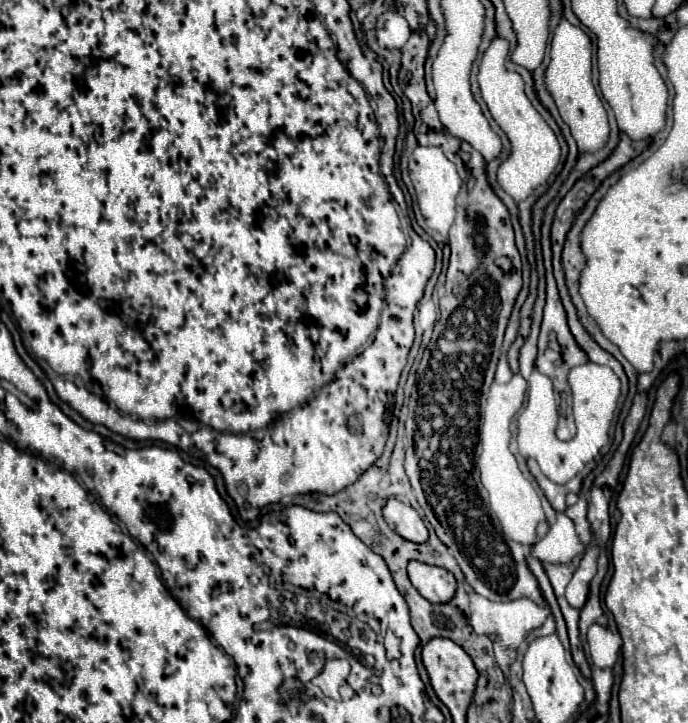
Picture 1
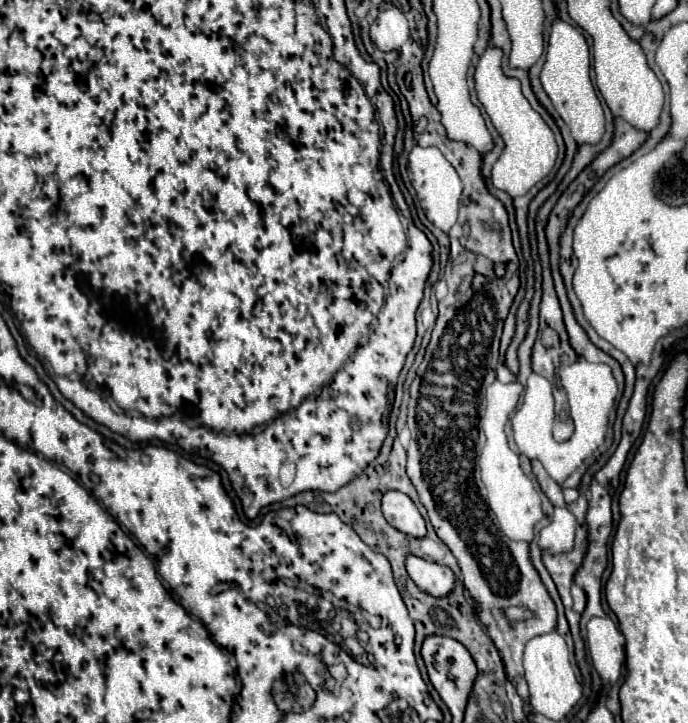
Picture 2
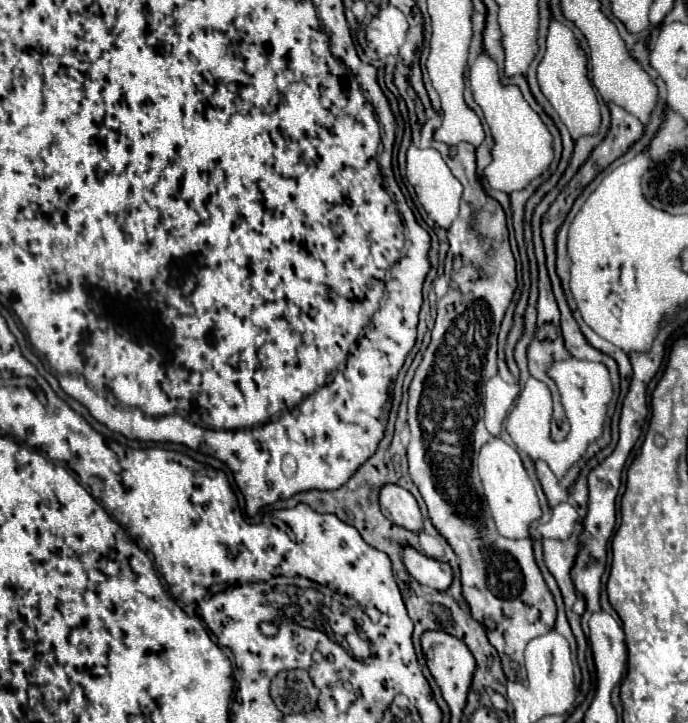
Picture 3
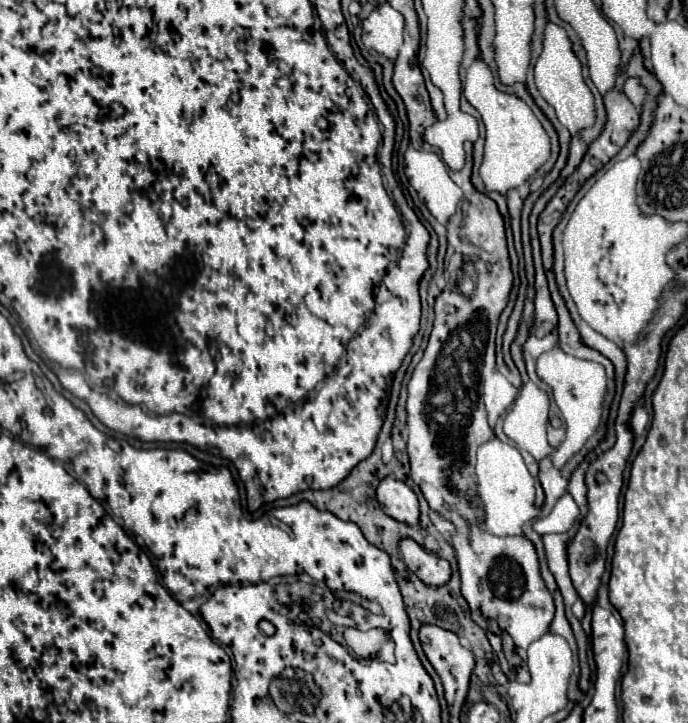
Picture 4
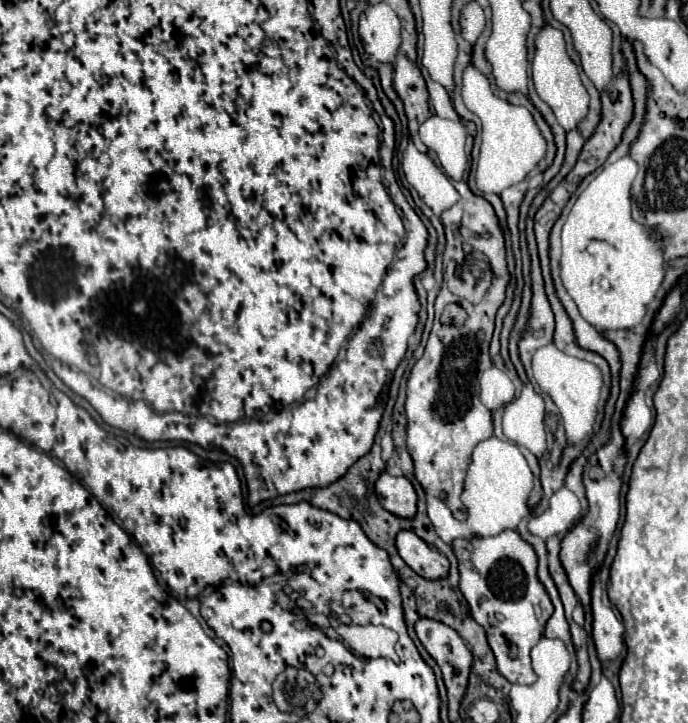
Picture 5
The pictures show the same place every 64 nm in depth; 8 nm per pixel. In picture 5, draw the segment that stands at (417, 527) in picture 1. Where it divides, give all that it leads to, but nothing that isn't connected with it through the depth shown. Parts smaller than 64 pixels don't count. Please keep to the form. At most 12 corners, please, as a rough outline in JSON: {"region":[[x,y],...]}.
{"region":[[382,472],[376,494],[398,518],[416,516],[416,492],[404,478]]}

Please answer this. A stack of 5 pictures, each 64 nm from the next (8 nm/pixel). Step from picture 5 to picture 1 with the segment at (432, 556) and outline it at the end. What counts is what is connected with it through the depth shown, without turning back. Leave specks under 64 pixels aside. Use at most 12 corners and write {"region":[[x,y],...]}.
{"region":[[408,564],[412,586],[432,604],[456,594],[456,580],[444,568]]}

